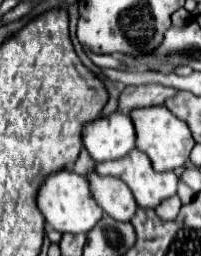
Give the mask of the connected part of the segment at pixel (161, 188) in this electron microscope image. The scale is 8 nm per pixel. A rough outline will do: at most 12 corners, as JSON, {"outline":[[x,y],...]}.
{"outline":[[139,150],[99,162],[95,172],[123,180],[141,208],[177,192],[175,172],[155,172]]}

